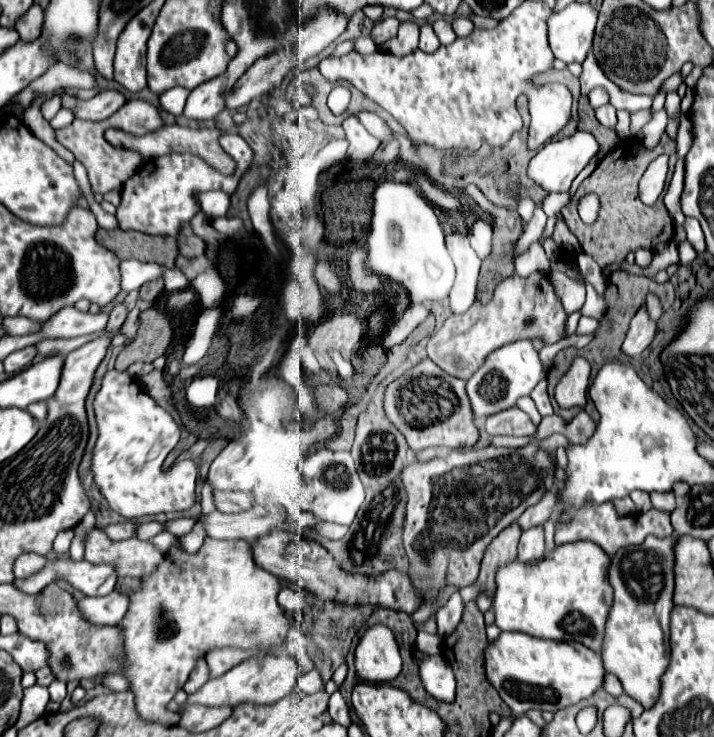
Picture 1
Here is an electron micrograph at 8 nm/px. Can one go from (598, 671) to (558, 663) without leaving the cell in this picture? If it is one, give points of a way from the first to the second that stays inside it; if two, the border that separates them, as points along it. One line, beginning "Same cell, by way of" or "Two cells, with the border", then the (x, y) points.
Same cell, by way of (569, 678)

